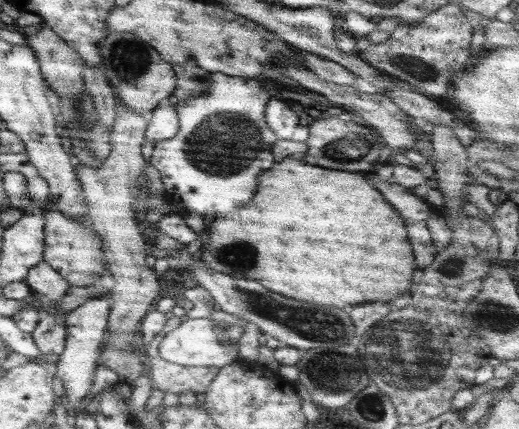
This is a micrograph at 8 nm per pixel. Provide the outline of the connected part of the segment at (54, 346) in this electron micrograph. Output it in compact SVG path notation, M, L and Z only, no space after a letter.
M40 312L37 325L30 333L33 343L43 355L59 355L64 346L64 318Z

